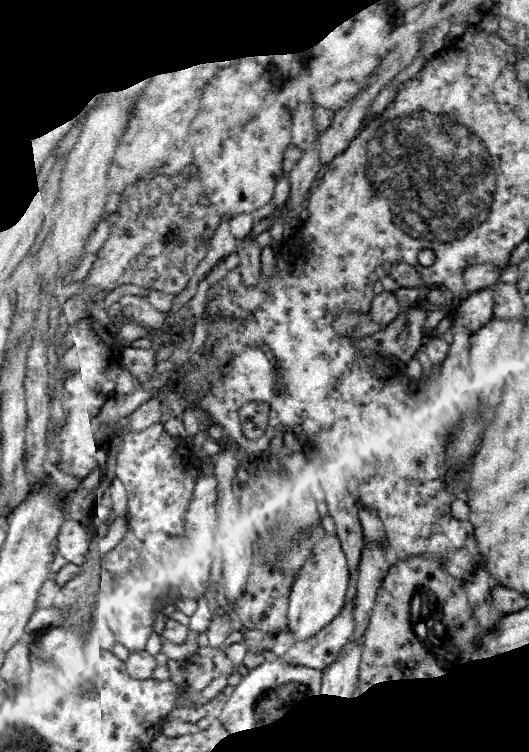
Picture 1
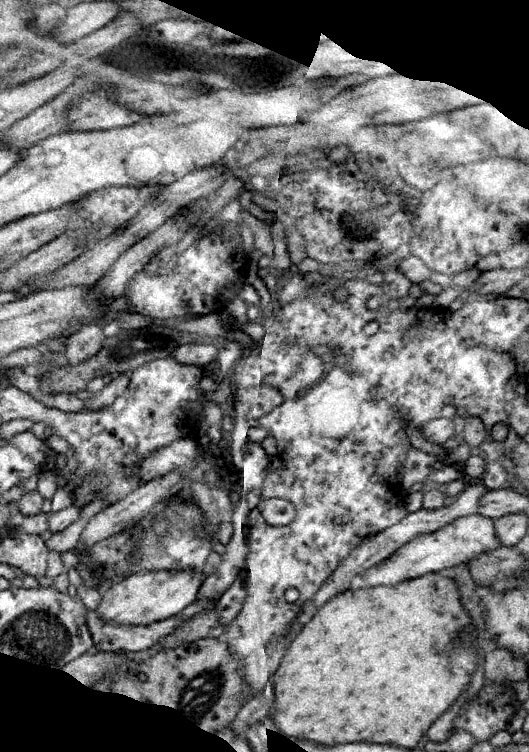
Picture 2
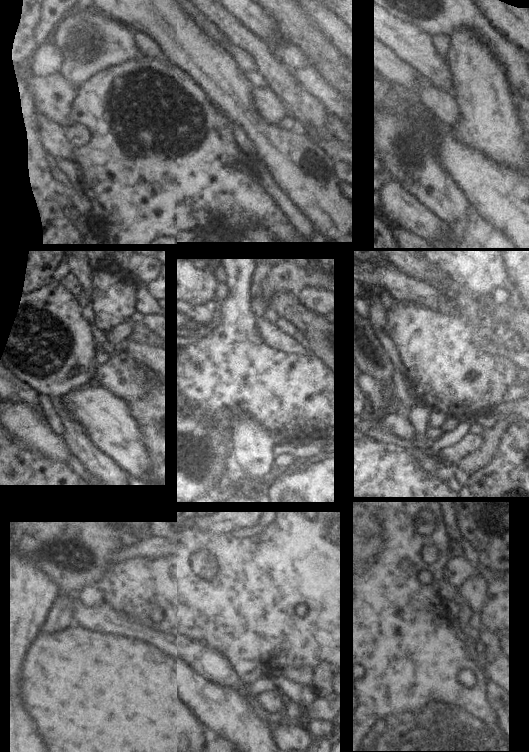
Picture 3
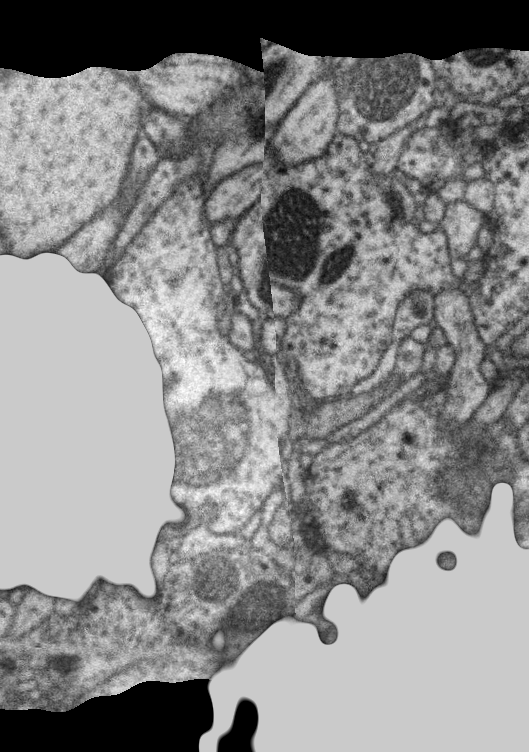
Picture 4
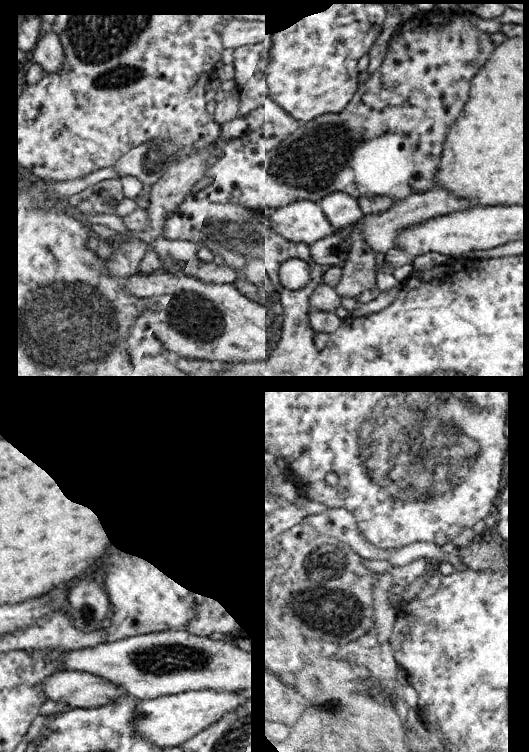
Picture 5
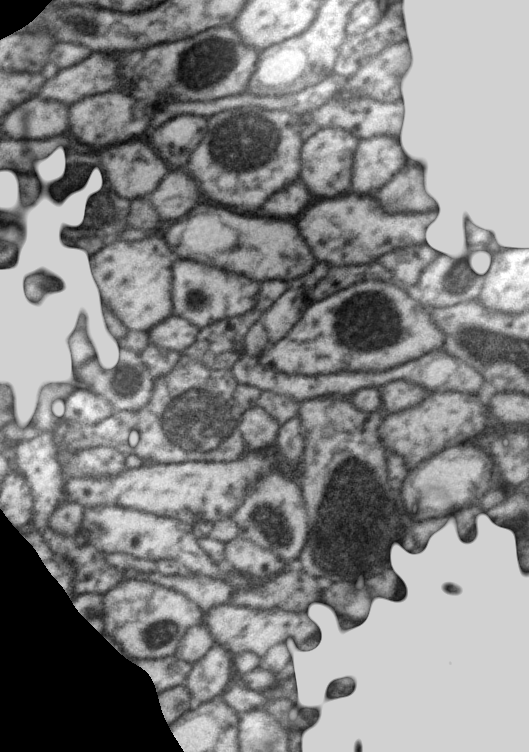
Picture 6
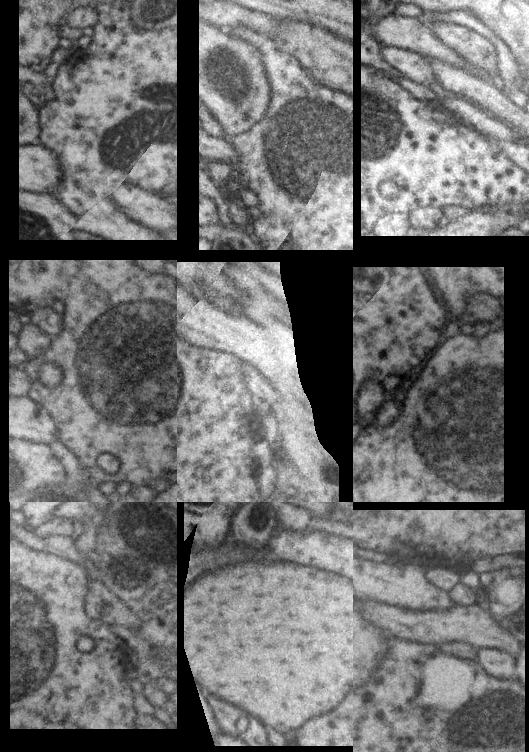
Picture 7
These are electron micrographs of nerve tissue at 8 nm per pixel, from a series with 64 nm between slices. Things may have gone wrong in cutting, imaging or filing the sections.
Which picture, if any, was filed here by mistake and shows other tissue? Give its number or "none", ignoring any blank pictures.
6

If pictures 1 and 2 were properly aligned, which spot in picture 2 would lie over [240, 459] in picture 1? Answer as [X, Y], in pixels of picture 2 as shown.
[222, 456]

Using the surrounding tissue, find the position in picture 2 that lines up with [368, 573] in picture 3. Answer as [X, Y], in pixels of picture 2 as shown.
[366, 363]

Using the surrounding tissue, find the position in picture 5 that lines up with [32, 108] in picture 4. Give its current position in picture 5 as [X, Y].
[10, 485]

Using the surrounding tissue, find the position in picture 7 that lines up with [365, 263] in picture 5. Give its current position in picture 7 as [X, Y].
[496, 602]

